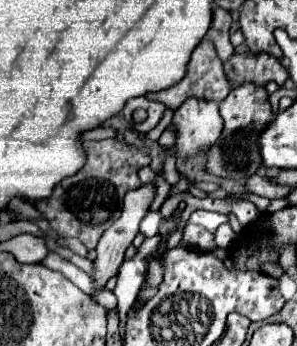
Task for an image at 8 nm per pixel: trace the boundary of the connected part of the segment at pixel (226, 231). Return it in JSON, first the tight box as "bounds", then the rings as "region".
{"bounds":[214,223,237,249],"region":[[[228,223],[222,224],[214,233],[216,245],[228,249],[237,241],[237,236]]]}

